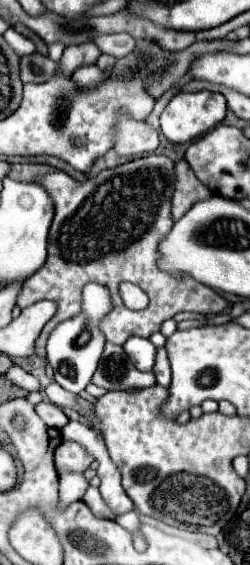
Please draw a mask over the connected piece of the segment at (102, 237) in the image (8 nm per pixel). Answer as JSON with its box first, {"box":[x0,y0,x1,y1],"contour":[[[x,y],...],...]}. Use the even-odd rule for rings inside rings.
{"box":[16,155,230,359],"contour":[[[148,155],[148,157],[132,159],[124,165],[102,171],[98,177],[92,177],[84,183],[74,181],[72,177],[68,177],[62,171],[40,175],[40,177],[34,179],[34,183],[44,187],[48,191],[50,199],[54,201],[54,219],[52,219],[50,241],[48,241],[48,261],[40,271],[36,271],[36,275],[32,275],[32,279],[24,281],[24,285],[18,293],[16,305],[20,309],[24,309],[24,307],[28,307],[28,305],[32,305],[40,299],[50,299],[50,301],[56,301],[56,305],[58,305],[56,315],[44,327],[44,335],[40,335],[38,341],[36,341],[36,355],[40,359],[46,357],[46,341],[48,341],[48,335],[56,329],[56,325],[66,321],[66,319],[76,317],[82,311],[82,287],[86,283],[100,283],[110,291],[112,311],[100,321],[100,331],[104,333],[106,341],[110,341],[114,345],[124,345],[126,339],[130,339],[134,335],[136,337],[150,337],[152,333],[160,331],[160,325],[166,319],[174,317],[180,311],[194,311],[194,313],[202,313],[202,315],[218,315],[224,309],[228,309],[230,303],[226,299],[222,299],[218,293],[214,293],[210,287],[200,285],[198,281],[194,281],[188,275],[176,279],[176,275],[166,273],[164,269],[158,267],[158,261],[160,261],[158,245],[174,225],[172,217],[170,217],[174,161],[170,161],[168,157]],[[120,281],[136,283],[148,295],[148,299],[150,299],[148,307],[142,309],[142,311],[126,309],[120,301],[120,295],[118,295],[118,283]]]}

